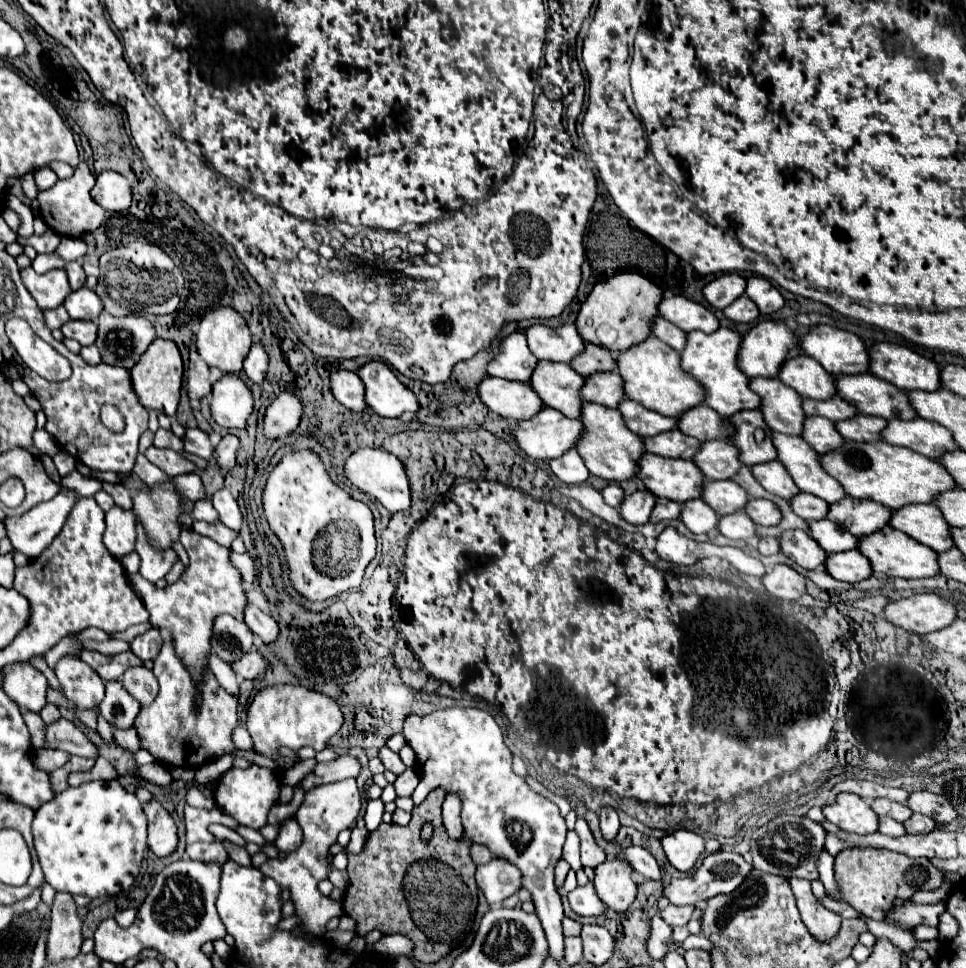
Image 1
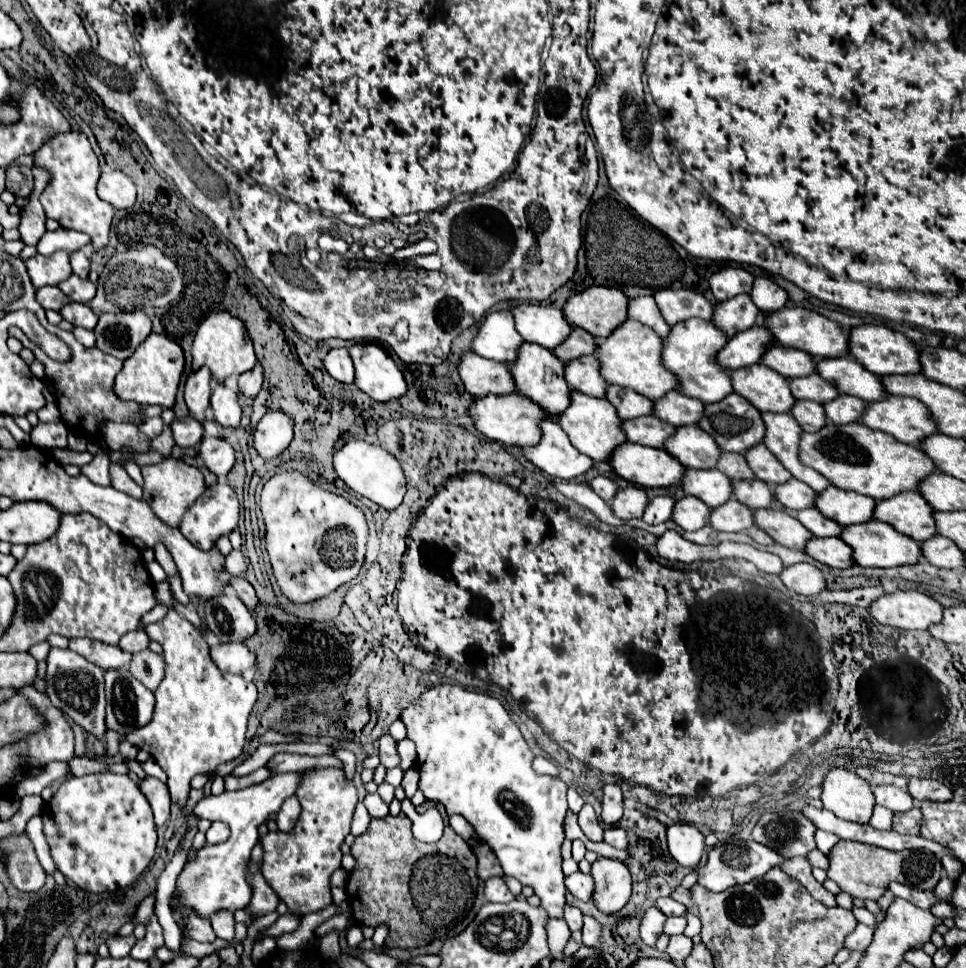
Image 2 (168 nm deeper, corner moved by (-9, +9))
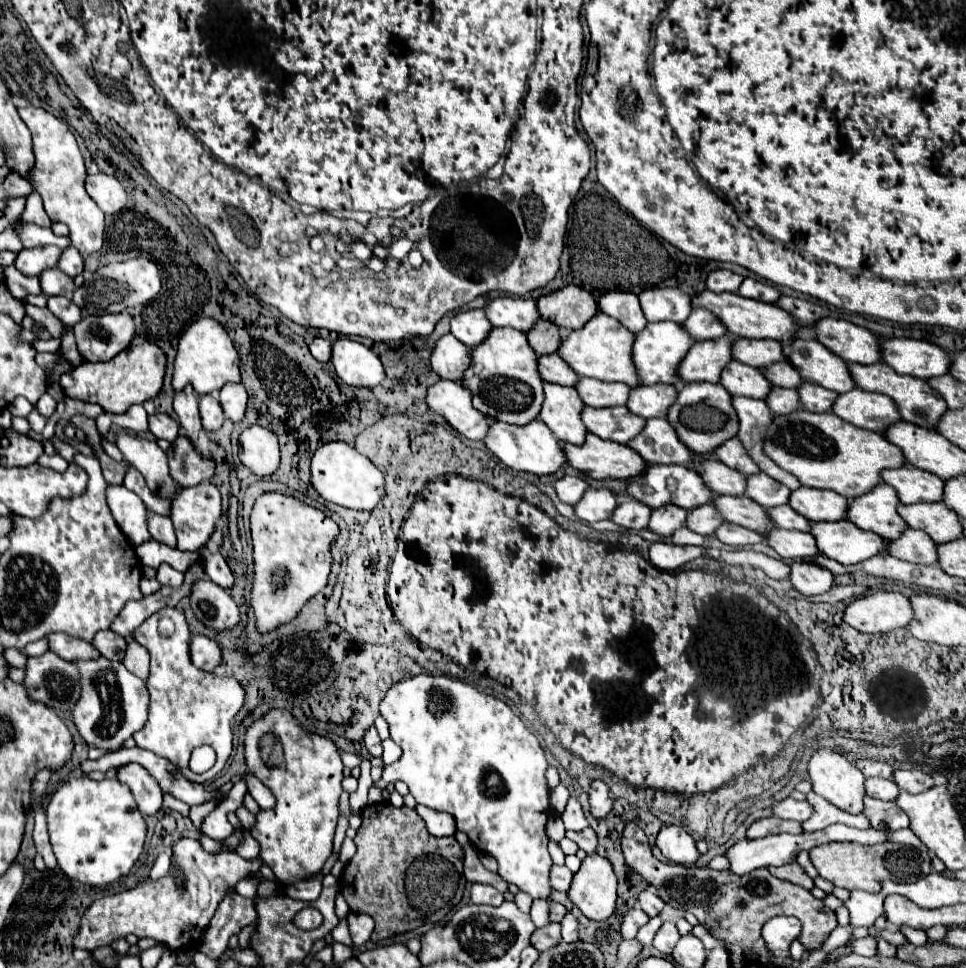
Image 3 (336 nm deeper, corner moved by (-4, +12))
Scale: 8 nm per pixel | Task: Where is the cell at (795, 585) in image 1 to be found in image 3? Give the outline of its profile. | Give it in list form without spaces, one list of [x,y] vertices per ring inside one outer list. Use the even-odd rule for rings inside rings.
[[[793,562],[789,580],[797,592],[801,592],[805,596],[815,596],[815,594],[823,594],[831,588],[833,574],[811,562]]]

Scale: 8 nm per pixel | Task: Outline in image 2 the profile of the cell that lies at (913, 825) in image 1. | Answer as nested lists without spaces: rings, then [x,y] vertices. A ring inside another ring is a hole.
[[[914,807],[906,813],[894,813],[892,829],[902,835],[918,835],[920,833],[920,819],[922,819],[922,813],[918,807]]]

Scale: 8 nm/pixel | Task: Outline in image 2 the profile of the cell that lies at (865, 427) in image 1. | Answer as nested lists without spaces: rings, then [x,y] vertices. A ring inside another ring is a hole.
[[[838,395],[832,399],[832,403],[824,403],[824,413],[826,419],[836,423],[836,425],[846,425],[852,421],[858,421],[866,403],[862,399],[856,399],[852,395]]]

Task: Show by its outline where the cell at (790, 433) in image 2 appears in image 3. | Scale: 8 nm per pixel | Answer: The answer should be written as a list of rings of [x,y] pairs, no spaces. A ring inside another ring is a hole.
[[[733,398],[737,416],[739,416],[739,440],[751,454],[751,458],[759,464],[759,468],[769,474],[771,478],[779,480],[781,484],[787,484],[791,490],[801,488],[801,482],[787,470],[779,468],[765,452],[763,452],[763,440],[773,424],[773,414],[767,408],[765,400],[753,400],[753,398]]]

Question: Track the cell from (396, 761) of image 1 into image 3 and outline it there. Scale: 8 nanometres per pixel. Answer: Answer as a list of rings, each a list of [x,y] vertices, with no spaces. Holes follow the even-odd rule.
[[[371,726],[371,728],[365,732],[363,742],[365,742],[365,748],[367,748],[367,752],[369,752],[371,756],[381,756],[381,754],[383,754],[383,748],[381,748],[381,738],[379,738],[379,734],[377,734],[375,726]]]

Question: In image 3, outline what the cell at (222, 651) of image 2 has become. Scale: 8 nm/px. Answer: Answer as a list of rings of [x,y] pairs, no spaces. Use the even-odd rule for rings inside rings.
[[[207,636],[191,638],[191,662],[207,672],[213,672],[223,662],[221,646]]]

